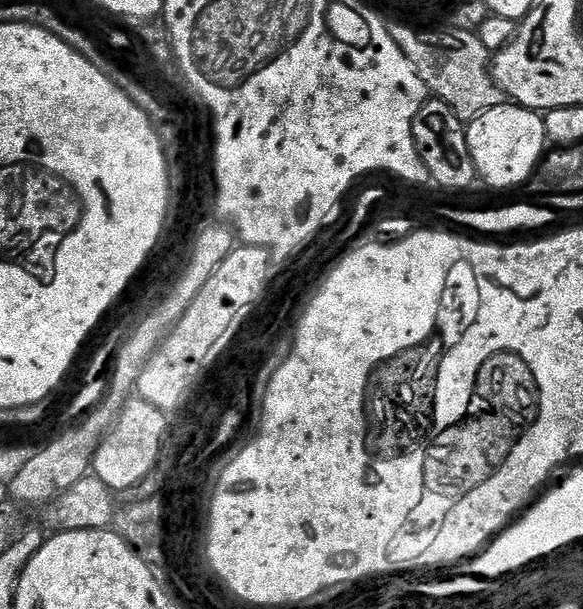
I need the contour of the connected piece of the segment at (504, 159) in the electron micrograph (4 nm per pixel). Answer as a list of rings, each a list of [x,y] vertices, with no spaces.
[[[517,104],[488,108],[488,112],[468,123],[466,135],[468,152],[472,152],[478,178],[494,190],[510,190],[513,186],[528,183],[548,150],[543,115]]]

